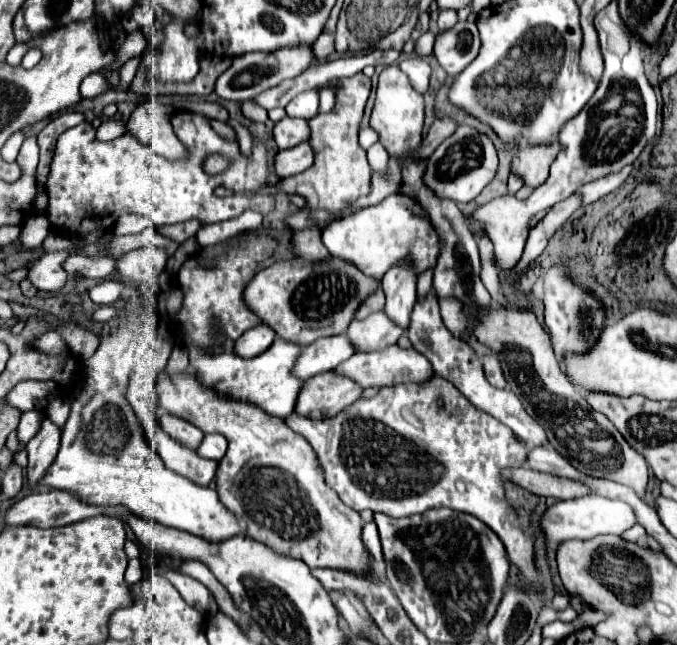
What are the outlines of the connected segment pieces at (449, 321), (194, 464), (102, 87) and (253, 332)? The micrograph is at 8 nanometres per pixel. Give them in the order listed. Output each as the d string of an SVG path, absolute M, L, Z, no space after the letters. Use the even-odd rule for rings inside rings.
M439 298L439 306L441 306L443 324L447 326L447 330L457 338L461 338L461 332L465 332L465 316L461 316L461 304L457 304L457 300Z
M161 428L157 432L155 440L159 442L159 456L163 458L163 464L169 470L189 478L197 486L209 486L209 482L215 478L215 470L217 470L215 460L207 460L207 458L197 456L197 452L175 442Z
M89 74L83 82L81 82L81 96L83 98L95 98L95 96L99 96L99 94L103 94L103 92L107 92L109 90L109 84L107 84L107 80L101 76L101 74Z
M259 324L257 328L249 328L249 332L245 332L245 336L235 340L233 352L241 358L253 358L253 356L259 356L261 352L265 352L273 344L273 340L275 340L275 332L269 326Z

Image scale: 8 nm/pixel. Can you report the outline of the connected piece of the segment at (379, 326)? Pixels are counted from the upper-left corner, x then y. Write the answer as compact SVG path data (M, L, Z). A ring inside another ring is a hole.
M377 312L373 316L367 316L363 322L353 320L345 334L349 340L353 340L353 348L357 348L357 352L375 352L395 344L403 330L397 328L385 316L385 312Z

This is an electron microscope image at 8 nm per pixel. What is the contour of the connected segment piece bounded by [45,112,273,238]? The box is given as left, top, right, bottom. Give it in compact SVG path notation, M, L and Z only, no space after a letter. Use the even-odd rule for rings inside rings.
M173 114L173 130L189 152L185 160L169 162L127 134L111 142L99 142L95 138L95 128L85 122L65 130L57 140L51 174L45 186L49 196L47 220L55 220L51 228L63 236L75 238L87 230L103 228L101 220L105 216L113 216L117 220L123 212L143 214L153 224L175 224L193 218L212 224L239 216L247 208L261 214L273 210L273 196L271 204L259 204L259 198L251 196L251 192L261 190L259 186L263 186L267 180L267 166L263 160L247 160L239 152L239 146L235 142L223 140L211 128L209 118L203 114ZM209 154L223 154L233 158L231 166L217 176L205 174L203 160ZM217 186L233 190L235 194L217 197L213 194Z

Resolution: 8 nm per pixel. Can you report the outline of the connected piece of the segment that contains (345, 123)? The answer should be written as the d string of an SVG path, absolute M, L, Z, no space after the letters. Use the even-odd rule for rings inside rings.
M363 72L341 78L335 88L335 108L327 112L325 116L315 116L309 120L311 128L311 148L315 152L315 162L311 168L307 168L301 174L295 174L291 178L279 180L277 188L283 188L289 194L299 194L307 200L305 210L307 212L343 212L349 208L349 204L355 204L357 198L367 196L371 188L371 166L367 162L365 150L357 142L359 124L363 118L363 108L367 104L371 92L371 78L367 78Z

